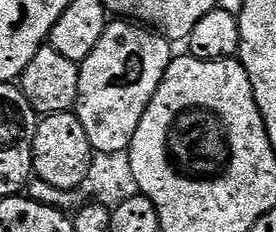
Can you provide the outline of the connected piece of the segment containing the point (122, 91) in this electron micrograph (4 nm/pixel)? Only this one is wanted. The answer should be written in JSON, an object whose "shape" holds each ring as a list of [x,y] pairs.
{"shape":[[[114,20],[107,25],[104,36],[100,36],[100,44],[92,48],[92,56],[88,56],[80,64],[80,92],[76,113],[80,124],[84,124],[84,133],[97,153],[127,152],[132,144],[132,136],[136,136],[136,128],[140,128],[140,120],[160,84],[164,80],[164,72],[170,67],[172,53],[171,43],[161,34],[150,28],[143,28],[130,20]]]}

